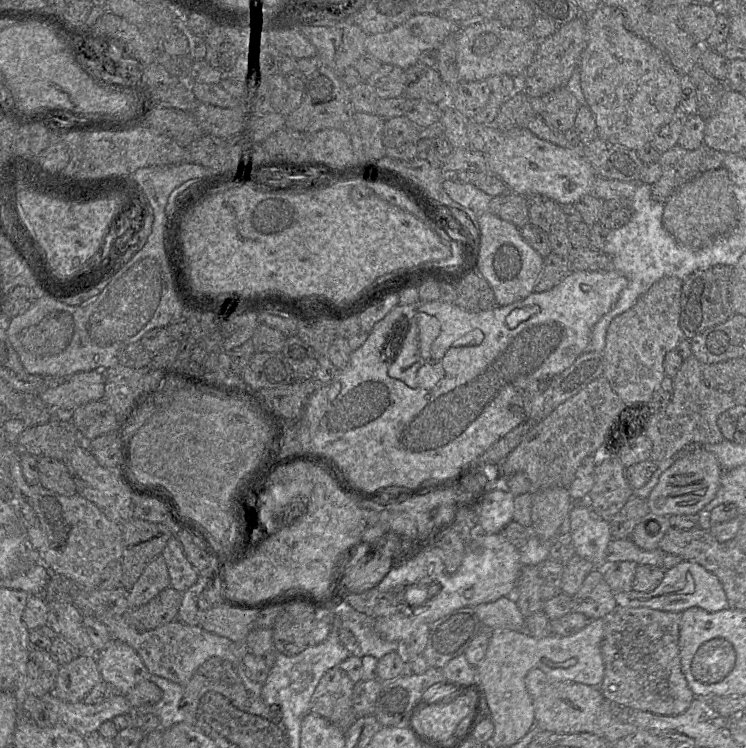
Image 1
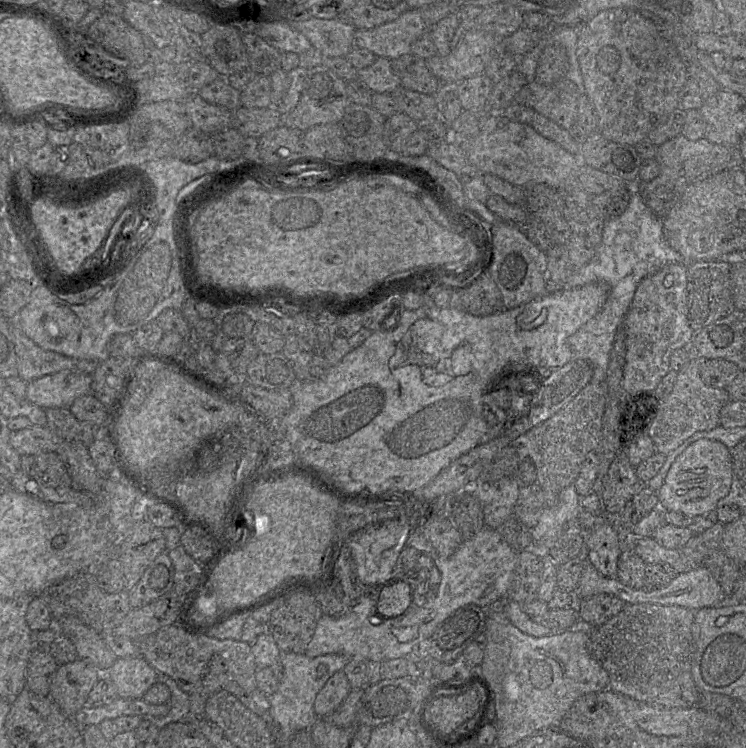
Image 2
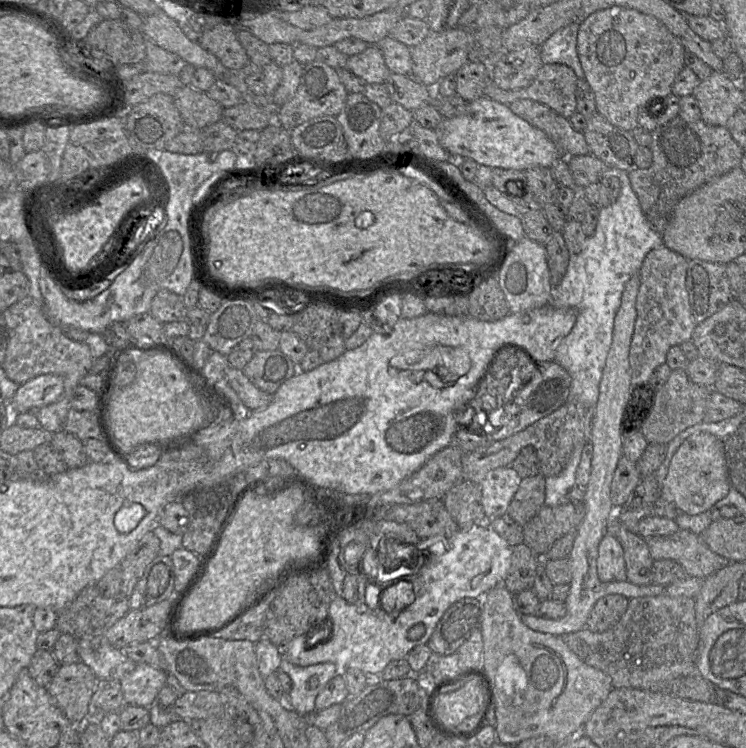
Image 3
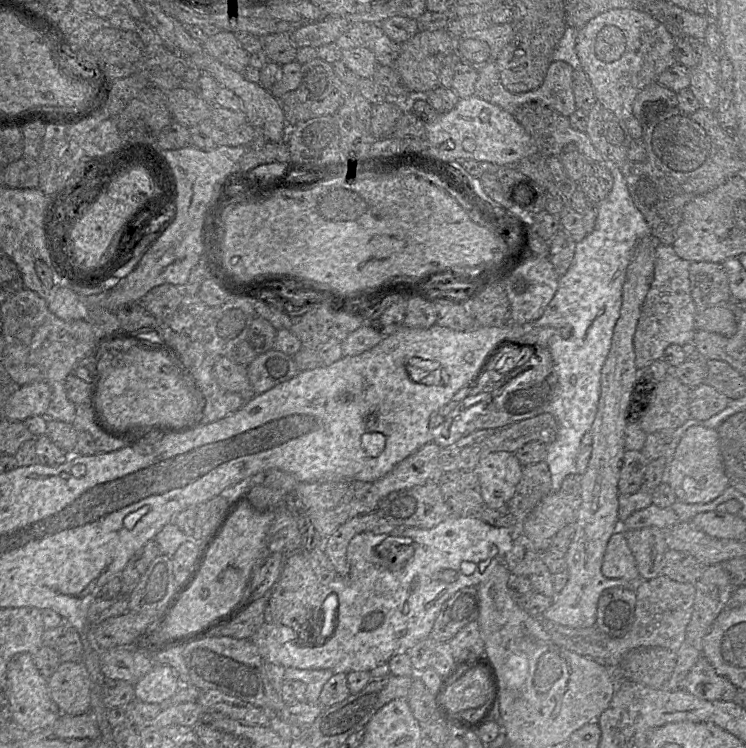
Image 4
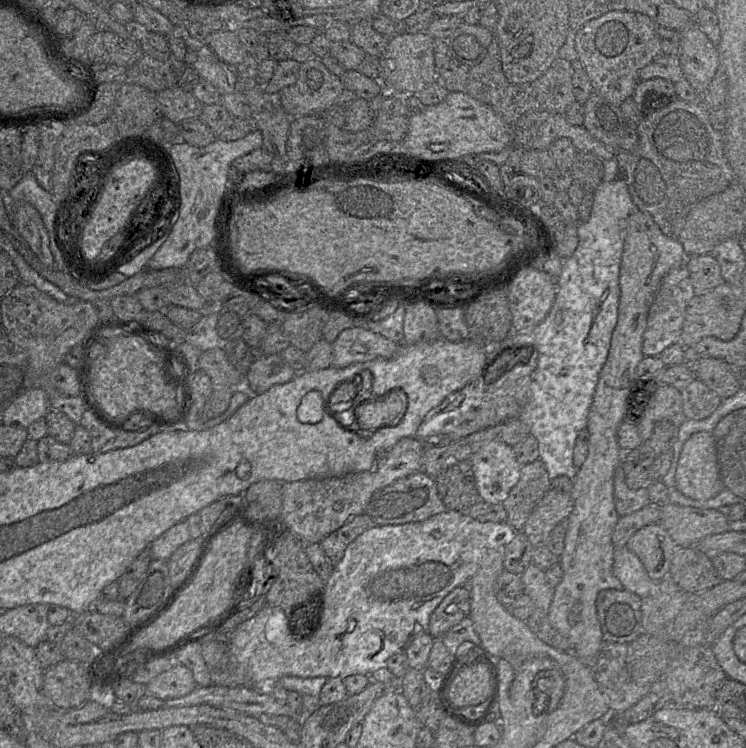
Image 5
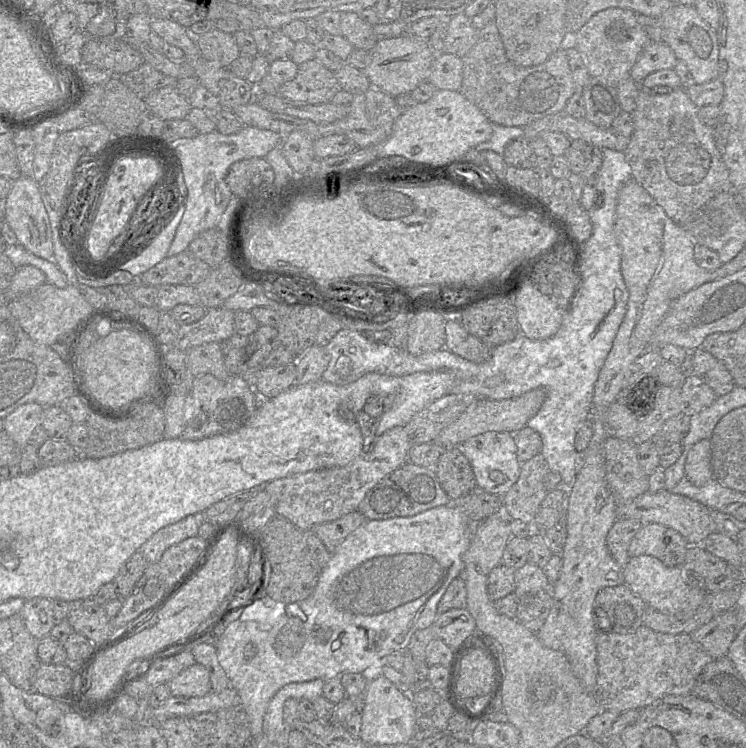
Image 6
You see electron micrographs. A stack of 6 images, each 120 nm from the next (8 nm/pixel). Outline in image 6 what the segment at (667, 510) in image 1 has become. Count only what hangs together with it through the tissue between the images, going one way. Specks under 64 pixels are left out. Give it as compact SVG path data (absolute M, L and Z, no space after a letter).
M710 439L695 443L685 462L685 477L695 486L701 487L713 479Z

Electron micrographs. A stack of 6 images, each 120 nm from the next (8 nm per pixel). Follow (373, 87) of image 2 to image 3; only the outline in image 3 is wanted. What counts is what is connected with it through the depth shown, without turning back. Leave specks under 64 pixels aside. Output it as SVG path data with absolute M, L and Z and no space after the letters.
M369 45L363 52L348 56L346 68L366 84L383 84L391 73L377 45Z

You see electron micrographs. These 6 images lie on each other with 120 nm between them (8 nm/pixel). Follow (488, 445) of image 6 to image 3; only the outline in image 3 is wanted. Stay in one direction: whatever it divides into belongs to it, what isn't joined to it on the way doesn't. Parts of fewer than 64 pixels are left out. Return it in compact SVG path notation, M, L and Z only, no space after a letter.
M511 466L498 467L487 473L480 483L486 522L507 513L521 479Z

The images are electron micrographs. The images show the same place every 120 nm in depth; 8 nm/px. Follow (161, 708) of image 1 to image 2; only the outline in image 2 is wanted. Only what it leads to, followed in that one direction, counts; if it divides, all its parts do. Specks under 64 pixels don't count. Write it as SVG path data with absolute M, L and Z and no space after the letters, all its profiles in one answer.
M158 673L157 681L165 684L171 693L169 700L170 711L164 717L156 717L150 714L140 715L144 720L150 721L159 729L172 722L183 721L187 719L190 708L190 694L184 692L178 684L168 675Z

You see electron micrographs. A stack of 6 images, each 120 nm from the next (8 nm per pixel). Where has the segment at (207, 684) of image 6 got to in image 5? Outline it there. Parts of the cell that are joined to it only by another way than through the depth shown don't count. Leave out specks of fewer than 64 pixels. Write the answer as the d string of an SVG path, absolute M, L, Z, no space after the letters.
M174 663L174 666L146 684L143 687L143 694L165 701L186 696L196 687L198 686L192 671L182 664Z

